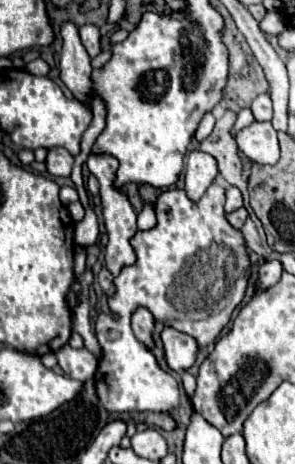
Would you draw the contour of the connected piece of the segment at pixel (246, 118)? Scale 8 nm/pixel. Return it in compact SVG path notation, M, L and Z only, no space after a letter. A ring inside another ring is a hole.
M246 108L246 110L240 110L238 112L238 120L236 120L236 124L234 124L234 128L232 128L232 136L236 136L242 128L246 128L246 126L250 126L254 122L254 118L252 118L252 114L250 114L250 108Z

